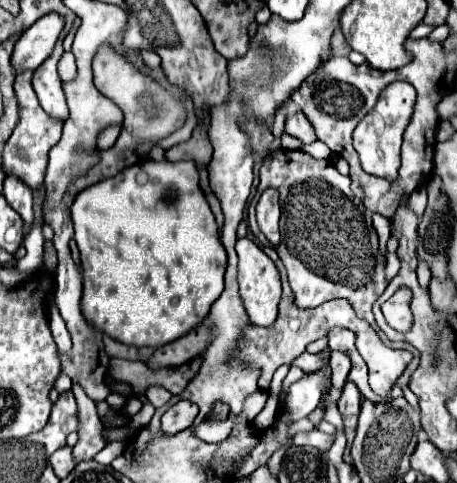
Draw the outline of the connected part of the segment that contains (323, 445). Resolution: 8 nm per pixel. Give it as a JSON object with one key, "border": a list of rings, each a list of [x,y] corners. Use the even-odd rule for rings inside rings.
{"border":[[[318,429],[310,431],[310,433],[296,433],[294,435],[294,445],[312,445],[320,451],[328,451],[334,443],[334,435],[326,435]]]}

